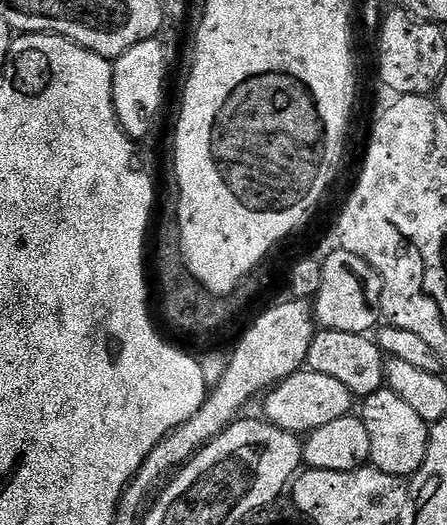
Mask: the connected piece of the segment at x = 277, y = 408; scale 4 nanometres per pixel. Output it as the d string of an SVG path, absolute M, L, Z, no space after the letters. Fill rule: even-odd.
M302 369L287 377L272 388L264 399L264 418L279 429L294 433L308 433L320 429L322 425L328 425L331 421L350 414L355 407L355 397L347 389L347 385L335 381L335 377L327 377L324 373L315 373L308 369Z

